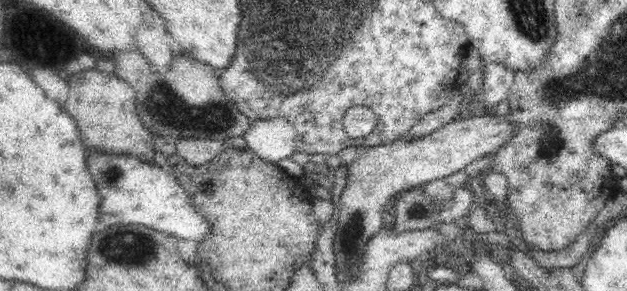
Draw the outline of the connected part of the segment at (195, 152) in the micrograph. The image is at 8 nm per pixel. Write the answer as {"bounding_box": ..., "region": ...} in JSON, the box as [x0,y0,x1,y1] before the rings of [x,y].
{"bounding_box":[175,137,225,167],"region":[[[189,137],[175,141],[176,152],[181,156],[182,160],[187,161],[194,167],[213,160],[225,148],[225,145],[220,140],[201,137]]]}

